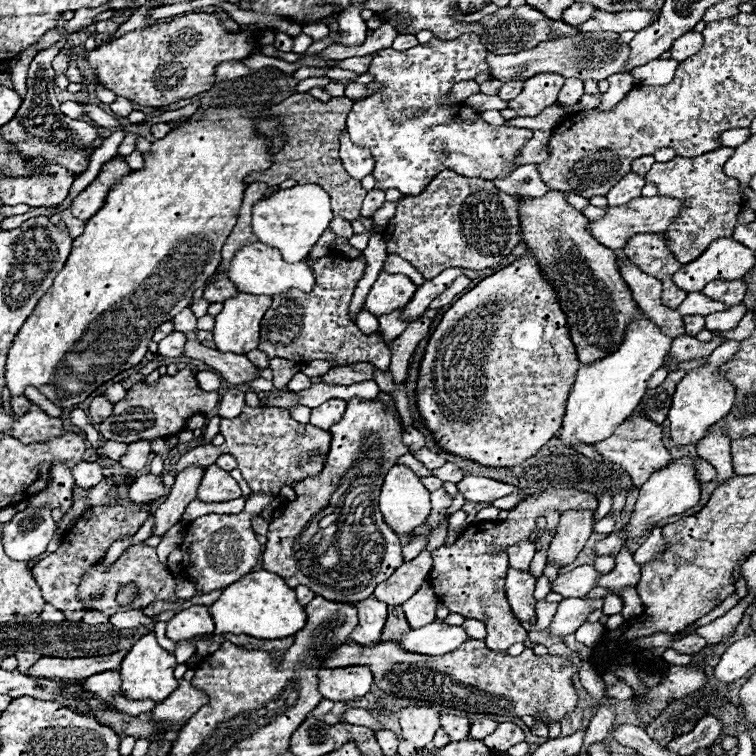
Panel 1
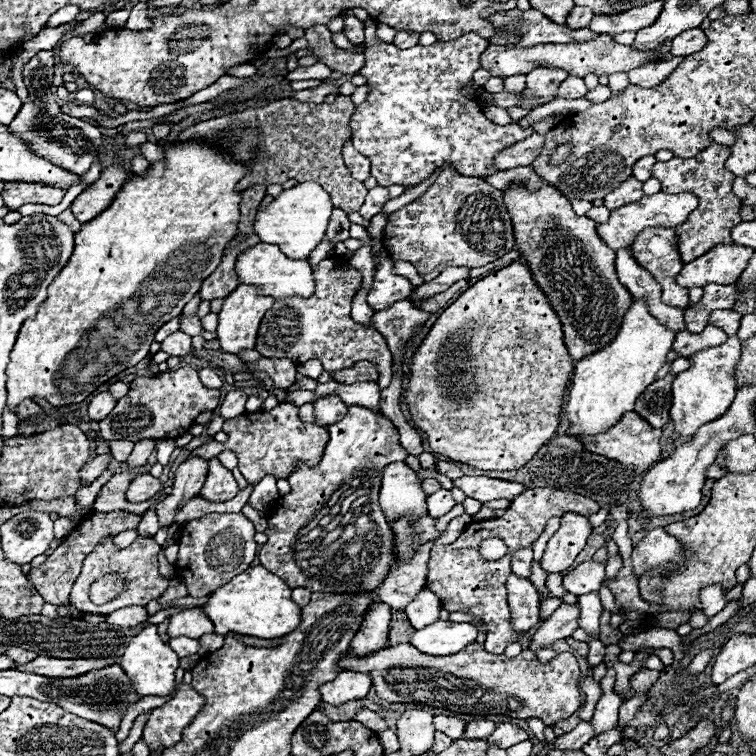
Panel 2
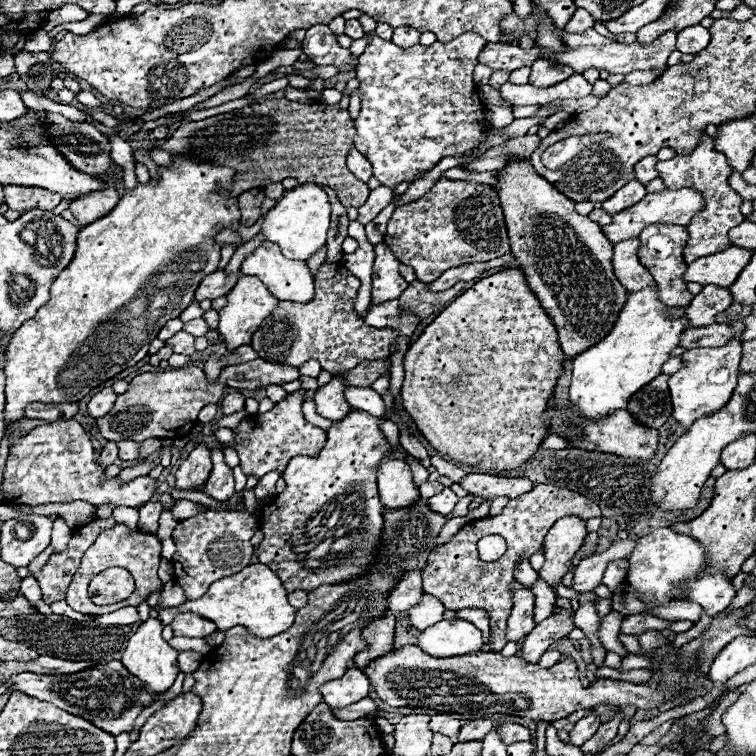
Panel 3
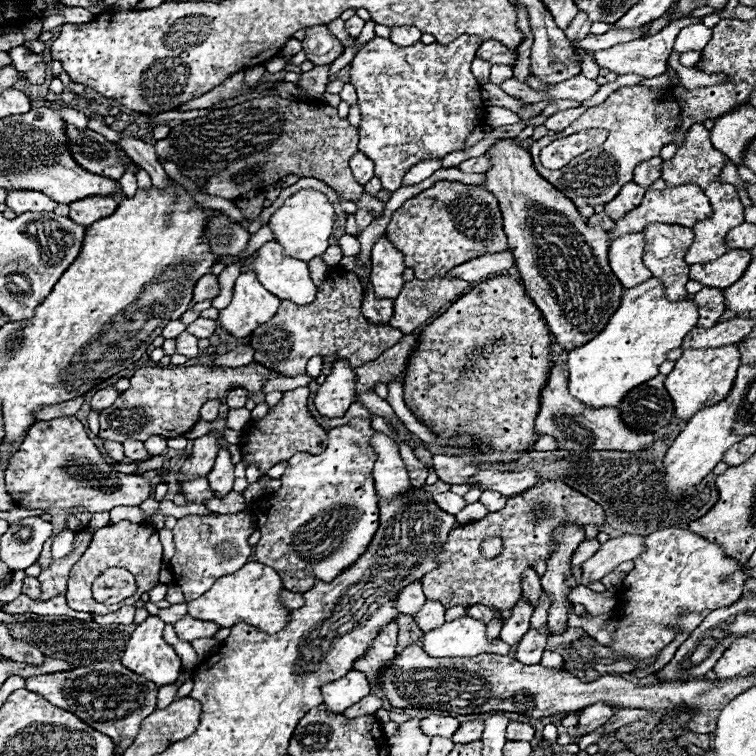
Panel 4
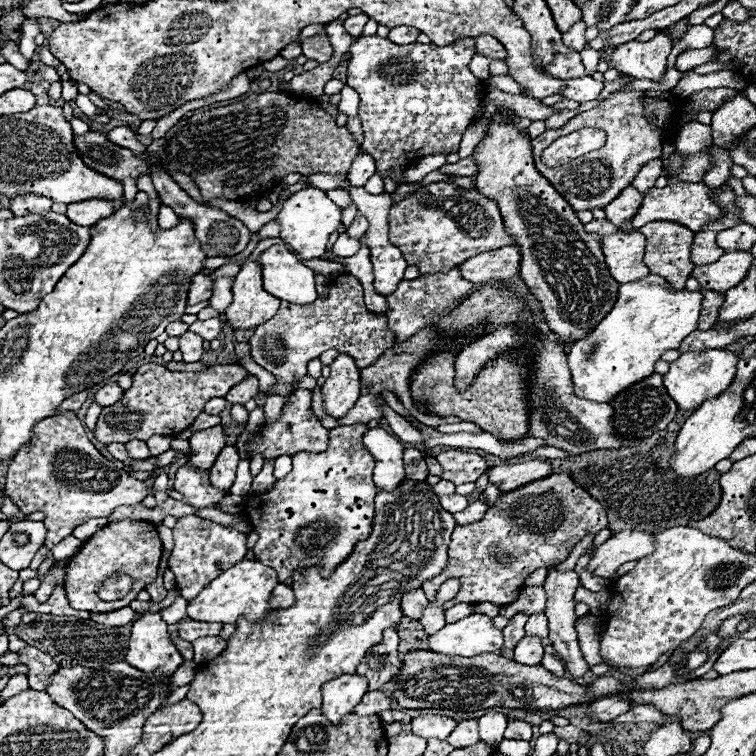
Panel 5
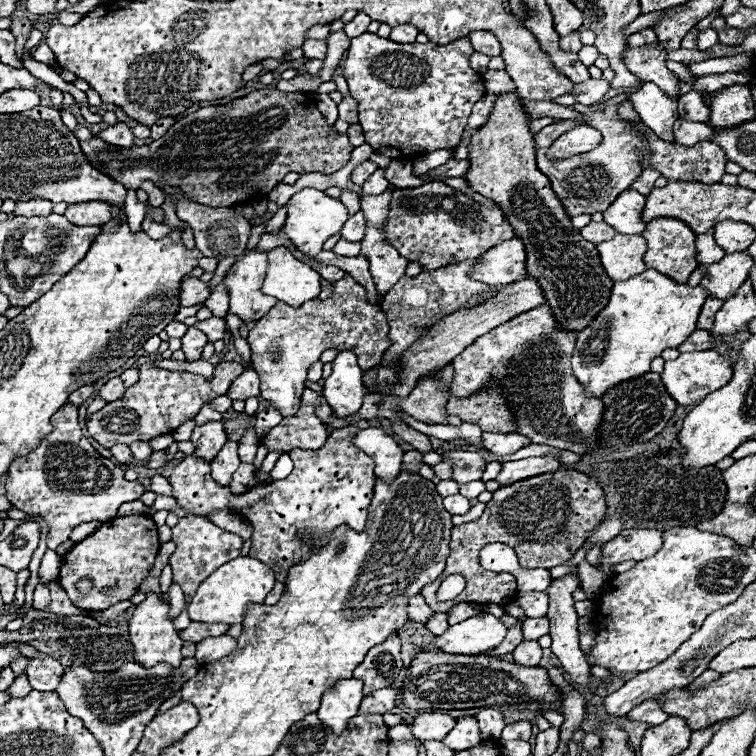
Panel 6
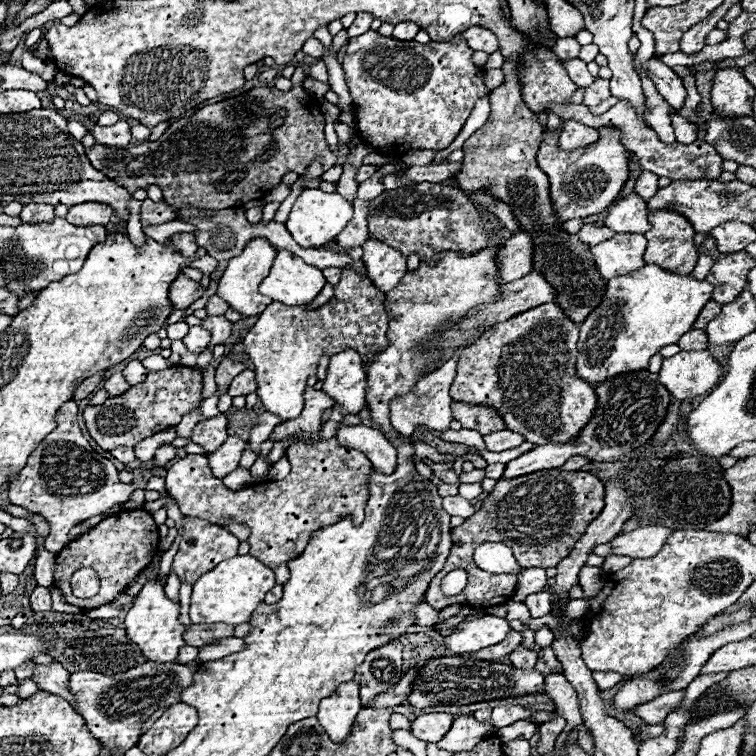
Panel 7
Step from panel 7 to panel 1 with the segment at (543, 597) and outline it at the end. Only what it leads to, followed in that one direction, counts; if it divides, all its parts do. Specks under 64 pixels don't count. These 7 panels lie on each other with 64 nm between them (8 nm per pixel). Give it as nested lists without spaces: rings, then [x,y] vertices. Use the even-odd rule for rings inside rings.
[[[532,540],[518,542],[518,544],[514,544],[514,546],[508,548],[508,554],[510,554],[510,566],[512,568],[528,570],[530,560],[534,556],[534,544],[532,544]]]

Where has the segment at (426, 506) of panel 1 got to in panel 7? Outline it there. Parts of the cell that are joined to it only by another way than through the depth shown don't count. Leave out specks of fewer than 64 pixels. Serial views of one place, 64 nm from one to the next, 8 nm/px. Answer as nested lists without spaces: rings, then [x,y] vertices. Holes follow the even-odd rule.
[[[340,426],[336,438],[342,446],[352,446],[364,452],[376,470],[392,474],[398,464],[398,452],[392,442],[378,430],[370,426]]]

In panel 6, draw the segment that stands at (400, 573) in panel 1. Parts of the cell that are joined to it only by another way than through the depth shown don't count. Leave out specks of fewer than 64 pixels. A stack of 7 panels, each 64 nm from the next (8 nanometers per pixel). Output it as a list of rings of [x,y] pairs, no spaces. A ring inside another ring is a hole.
[[[416,594],[414,598],[408,600],[408,616],[410,616],[410,620],[424,624],[430,614],[432,614],[432,610],[426,604],[426,600],[422,598],[422,594]]]

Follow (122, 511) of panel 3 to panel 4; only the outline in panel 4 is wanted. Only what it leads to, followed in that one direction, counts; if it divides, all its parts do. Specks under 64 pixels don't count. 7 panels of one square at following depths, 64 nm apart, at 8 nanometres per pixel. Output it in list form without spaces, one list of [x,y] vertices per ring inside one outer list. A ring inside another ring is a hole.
[[[116,506],[110,510],[110,520],[120,522],[120,520],[130,520],[132,524],[140,524],[144,520],[142,510],[138,506]]]

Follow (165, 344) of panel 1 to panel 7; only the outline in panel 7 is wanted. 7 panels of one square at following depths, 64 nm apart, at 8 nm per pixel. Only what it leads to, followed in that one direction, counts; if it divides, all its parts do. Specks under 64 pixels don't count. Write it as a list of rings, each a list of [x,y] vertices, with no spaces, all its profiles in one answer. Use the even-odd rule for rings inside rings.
[[[190,326],[188,334],[184,336],[182,342],[184,342],[184,346],[188,348],[188,352],[200,354],[200,352],[204,352],[206,346],[210,344],[210,334],[208,334],[208,330],[204,330],[204,328],[200,328],[200,326]]]

